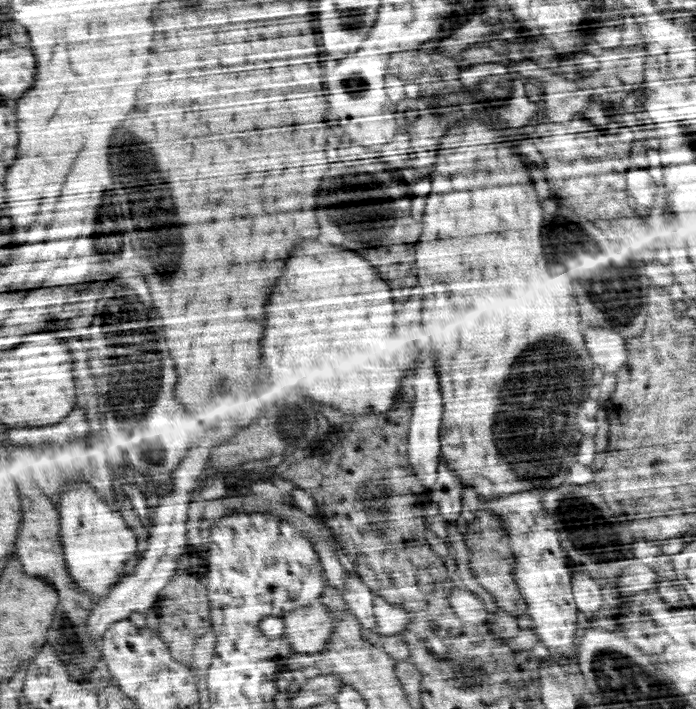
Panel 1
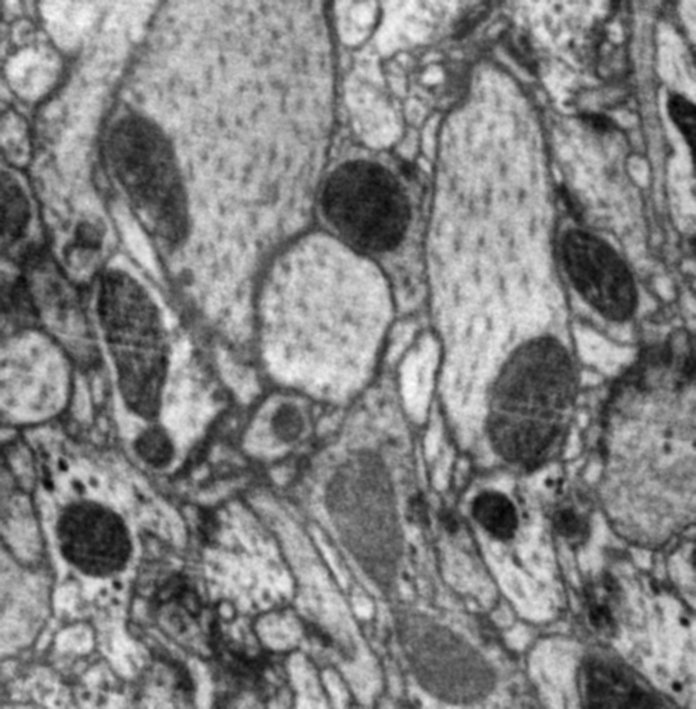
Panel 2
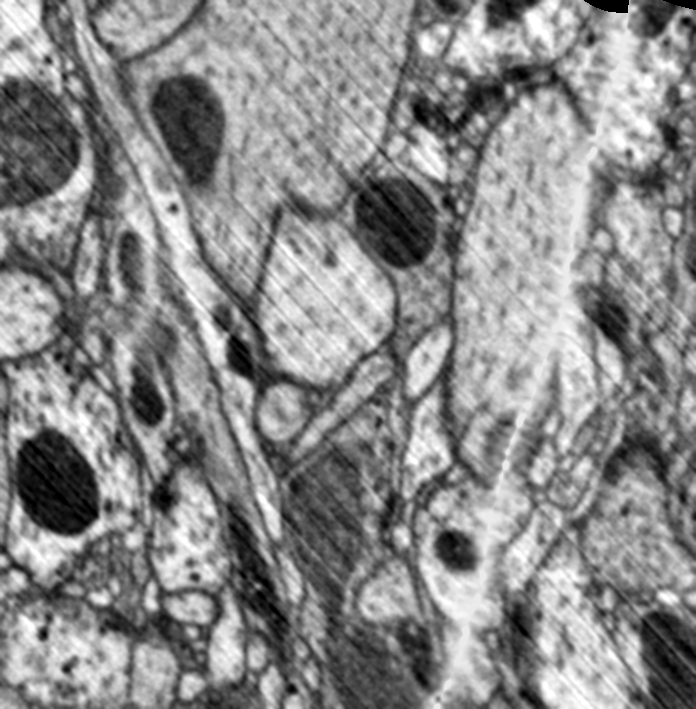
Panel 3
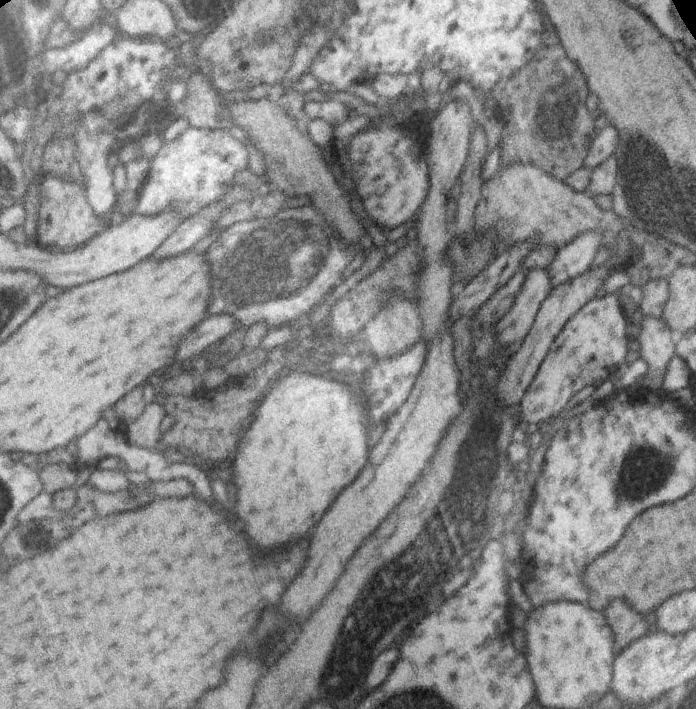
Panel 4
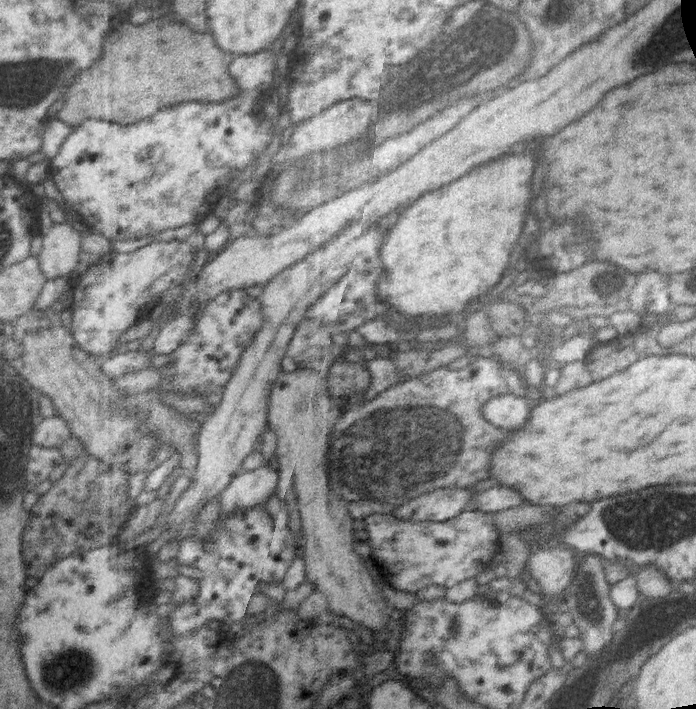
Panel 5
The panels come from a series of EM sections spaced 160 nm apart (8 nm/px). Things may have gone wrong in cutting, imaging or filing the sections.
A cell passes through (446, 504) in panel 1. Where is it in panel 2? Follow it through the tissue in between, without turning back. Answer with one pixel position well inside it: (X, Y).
(439, 453)

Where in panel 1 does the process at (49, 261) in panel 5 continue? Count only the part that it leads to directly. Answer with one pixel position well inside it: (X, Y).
(309, 630)

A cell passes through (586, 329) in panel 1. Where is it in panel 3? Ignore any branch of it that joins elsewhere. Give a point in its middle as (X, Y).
(579, 396)

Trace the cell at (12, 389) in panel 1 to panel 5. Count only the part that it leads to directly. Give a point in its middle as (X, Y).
(249, 2)

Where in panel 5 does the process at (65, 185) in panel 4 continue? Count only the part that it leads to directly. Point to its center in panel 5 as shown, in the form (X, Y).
(552, 569)

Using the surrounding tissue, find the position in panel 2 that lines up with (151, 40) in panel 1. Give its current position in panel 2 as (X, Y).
(159, 37)

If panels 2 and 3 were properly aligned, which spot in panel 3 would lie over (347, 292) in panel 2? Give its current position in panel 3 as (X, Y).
(359, 302)

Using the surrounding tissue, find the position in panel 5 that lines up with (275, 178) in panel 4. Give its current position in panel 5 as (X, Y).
(352, 527)

